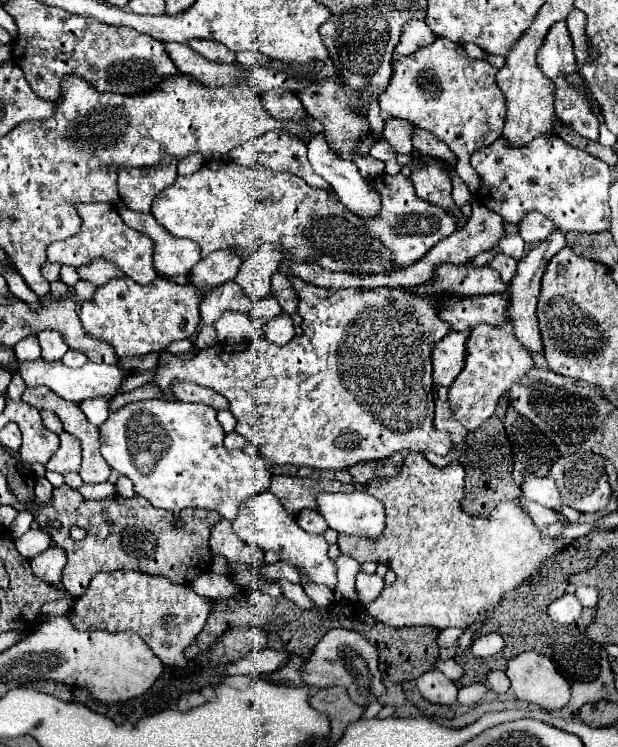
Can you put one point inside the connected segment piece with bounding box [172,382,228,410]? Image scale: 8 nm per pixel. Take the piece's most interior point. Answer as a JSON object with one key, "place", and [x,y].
{"place":[187,392]}

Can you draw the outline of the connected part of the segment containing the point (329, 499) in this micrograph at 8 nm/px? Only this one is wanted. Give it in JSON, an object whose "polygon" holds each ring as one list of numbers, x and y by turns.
{"polygon":[[364,490,350,494,320,492,316,496,318,512,336,532,378,536,384,530,384,506]]}

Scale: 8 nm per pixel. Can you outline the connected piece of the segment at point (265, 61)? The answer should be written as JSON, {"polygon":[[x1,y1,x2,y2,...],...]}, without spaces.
{"polygon":[[242,51,236,54,236,64,245,69,250,69,255,64,267,66,270,63,270,58,256,51]]}

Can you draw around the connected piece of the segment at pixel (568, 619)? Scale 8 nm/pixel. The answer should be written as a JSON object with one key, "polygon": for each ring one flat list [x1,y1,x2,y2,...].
{"polygon":[[564,594,548,606,548,616,558,624,568,626,582,616,582,606,574,594]]}

